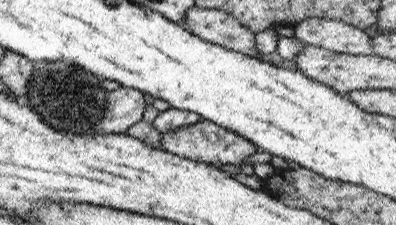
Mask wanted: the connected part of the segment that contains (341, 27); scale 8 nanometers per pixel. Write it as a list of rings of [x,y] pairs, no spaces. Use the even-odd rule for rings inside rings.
[[[307,18],[294,26],[294,36],[309,45],[349,55],[373,54],[371,37],[347,21]]]

